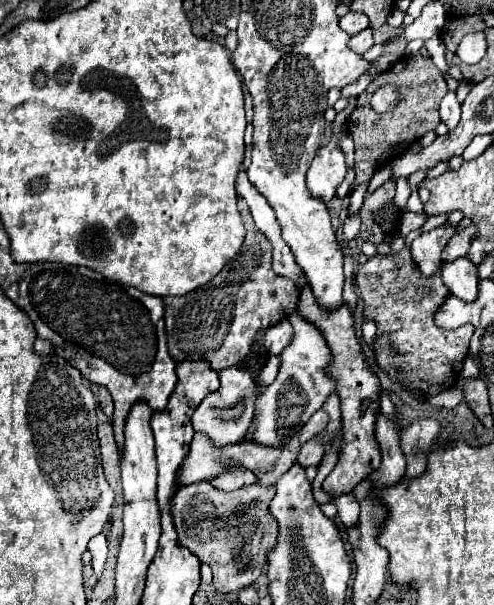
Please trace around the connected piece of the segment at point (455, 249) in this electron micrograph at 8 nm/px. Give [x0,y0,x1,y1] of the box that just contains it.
[440,223,478,261]

